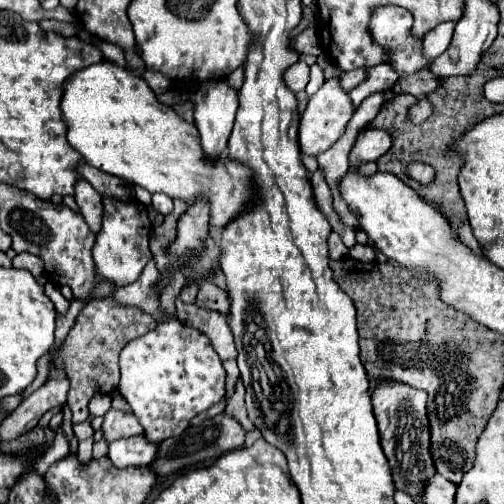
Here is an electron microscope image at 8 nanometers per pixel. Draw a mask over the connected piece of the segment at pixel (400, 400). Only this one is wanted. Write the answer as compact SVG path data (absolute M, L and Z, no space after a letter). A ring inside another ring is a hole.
M379 378L375 382L371 396L373 396L373 410L377 416L381 446L389 460L393 484L397 490L407 492L413 498L413 502L421 502L421 496L425 492L425 482L437 474L435 462L431 456L431 428L429 428L429 418L427 418L427 392L417 390L403 382Z

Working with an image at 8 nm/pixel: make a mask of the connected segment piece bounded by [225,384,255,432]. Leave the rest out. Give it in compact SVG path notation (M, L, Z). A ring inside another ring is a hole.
M239 384L235 396L227 402L225 412L227 412L231 418L235 418L239 424L243 424L243 428L249 432L249 430L255 428L255 424L251 424L251 420L249 420L249 416L247 416L247 410L245 410L245 402L243 402L243 398L245 398L245 390L243 390L243 386Z

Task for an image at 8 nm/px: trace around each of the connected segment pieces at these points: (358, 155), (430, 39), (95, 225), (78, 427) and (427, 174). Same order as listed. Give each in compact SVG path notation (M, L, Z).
M371 128L371 130L359 132L355 146L349 154L351 168L357 168L361 162L377 160L383 152L387 152L389 146L391 146L391 136L387 136L387 132L383 132L383 130Z
M453 22L439 24L437 28L433 28L423 38L423 54L425 54L425 58L429 58L433 62L437 56L441 56L447 50L447 46L449 46L449 42L453 38L453 28L455 28Z
M77 180L75 182L75 202L81 210L81 214L85 216L89 228L97 234L101 228L101 194L87 182L87 180Z
M89 421L73 424L73 432L76 438L80 441L94 435L94 429Z
M411 164L409 174L413 174L413 178L419 180L419 182L431 182L433 176L435 176L433 168L431 166L425 166L425 164Z

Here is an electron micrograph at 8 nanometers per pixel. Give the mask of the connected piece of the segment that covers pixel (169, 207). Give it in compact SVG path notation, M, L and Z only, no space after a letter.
M153 194L151 206L153 206L159 214L163 214L163 216L167 216L167 214L173 212L173 200L167 198L165 194Z

